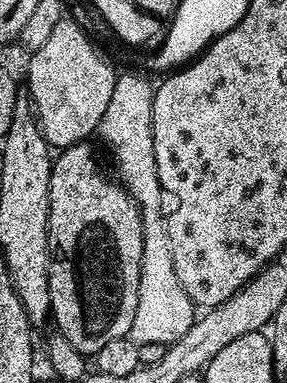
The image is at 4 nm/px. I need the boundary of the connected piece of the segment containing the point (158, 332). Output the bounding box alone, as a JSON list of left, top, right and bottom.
[97,73,196,346]

